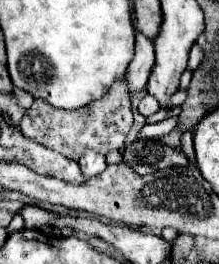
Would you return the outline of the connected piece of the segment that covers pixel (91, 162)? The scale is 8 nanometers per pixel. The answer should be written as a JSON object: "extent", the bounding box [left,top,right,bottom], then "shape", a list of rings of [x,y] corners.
{"extent":[77,149,107,179],"shape":[[[93,149],[85,151],[85,155],[81,155],[81,159],[79,159],[77,163],[79,163],[79,167],[81,167],[81,173],[83,173],[87,179],[103,173],[105,167],[107,167],[105,157],[103,157],[99,151],[93,151]]]}

